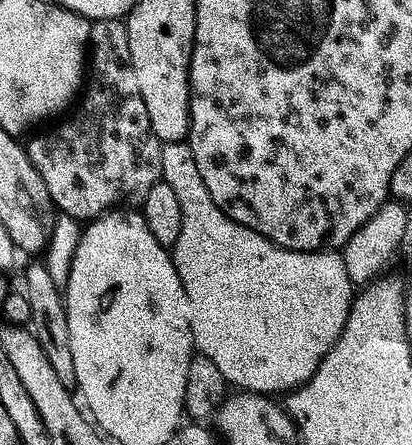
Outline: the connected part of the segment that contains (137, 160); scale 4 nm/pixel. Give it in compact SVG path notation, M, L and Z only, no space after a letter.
M126 20L97 21L92 24L89 80L86 82L82 101L83 106L72 121L67 121L40 137L32 136L31 145L28 144L26 150L33 167L37 167L41 179L45 179L45 187L49 187L49 195L56 210L80 223L90 223L105 213L130 206L130 201L138 202L147 197L149 191L153 191L153 187L163 179L161 155L164 144L153 131L149 107L145 107L145 99L141 99L141 87L137 87L137 75L133 71L129 55Z

